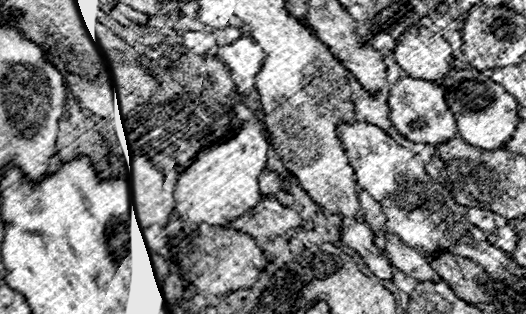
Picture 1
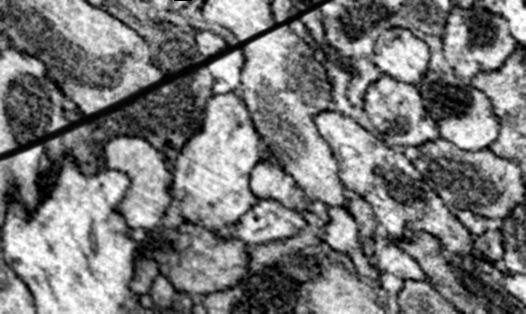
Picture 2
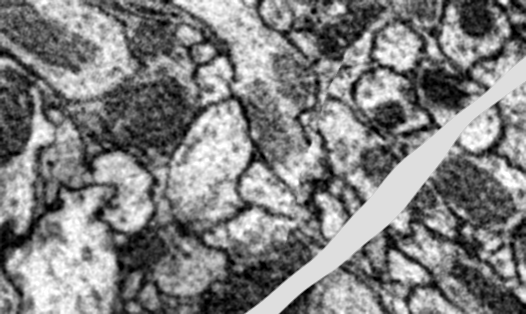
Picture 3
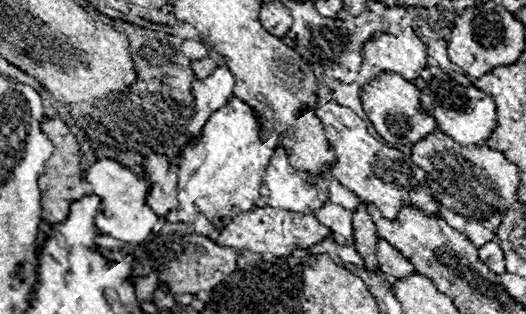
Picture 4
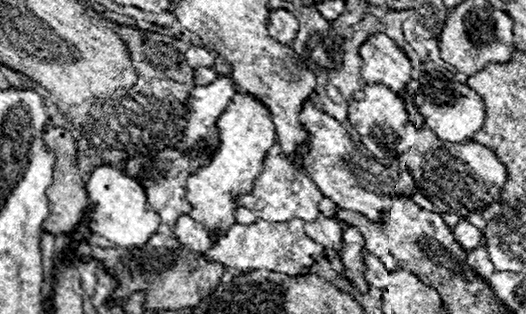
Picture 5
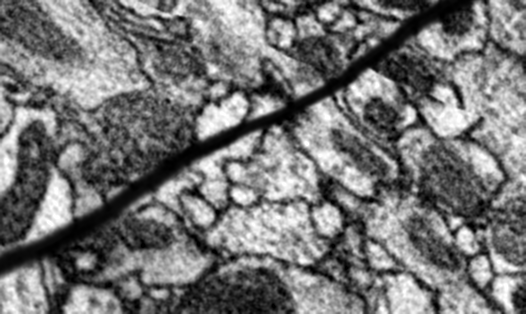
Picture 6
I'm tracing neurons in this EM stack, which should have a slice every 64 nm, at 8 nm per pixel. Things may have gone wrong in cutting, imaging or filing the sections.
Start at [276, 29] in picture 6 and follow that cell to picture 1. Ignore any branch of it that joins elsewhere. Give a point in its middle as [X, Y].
[296, 0]

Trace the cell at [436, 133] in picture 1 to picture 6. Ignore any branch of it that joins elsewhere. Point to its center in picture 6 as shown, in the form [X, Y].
[373, 94]

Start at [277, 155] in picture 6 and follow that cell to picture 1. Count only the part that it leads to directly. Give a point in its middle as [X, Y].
[270, 183]

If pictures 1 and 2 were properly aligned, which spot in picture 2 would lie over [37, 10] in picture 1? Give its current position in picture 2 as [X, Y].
[40, 13]

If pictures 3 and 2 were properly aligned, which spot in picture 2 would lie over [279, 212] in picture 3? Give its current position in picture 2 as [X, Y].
[289, 209]

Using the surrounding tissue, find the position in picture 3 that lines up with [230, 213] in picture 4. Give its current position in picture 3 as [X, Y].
[209, 215]

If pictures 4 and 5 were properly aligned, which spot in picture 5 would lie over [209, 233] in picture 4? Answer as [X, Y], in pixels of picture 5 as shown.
[202, 248]

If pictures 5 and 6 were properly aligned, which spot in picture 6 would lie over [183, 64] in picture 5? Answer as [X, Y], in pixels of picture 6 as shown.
[202, 73]

